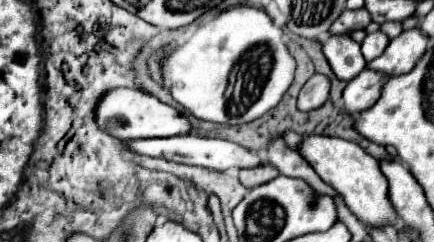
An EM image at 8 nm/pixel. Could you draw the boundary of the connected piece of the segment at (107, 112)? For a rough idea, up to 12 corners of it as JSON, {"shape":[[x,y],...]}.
{"shape":[[112,90],[96,108],[122,140],[192,130],[188,116],[138,90]]}

